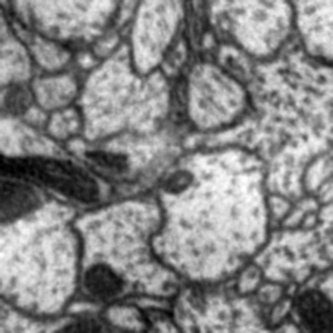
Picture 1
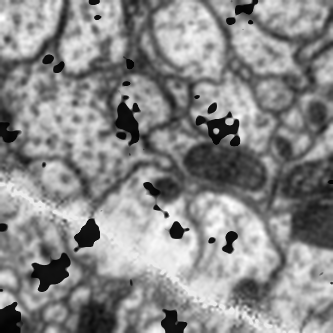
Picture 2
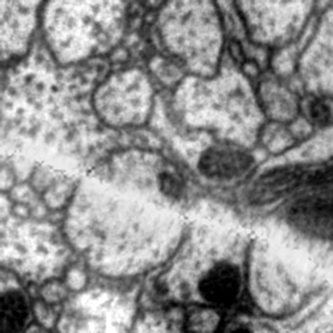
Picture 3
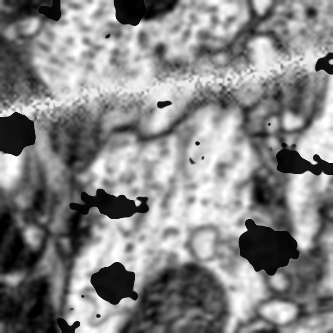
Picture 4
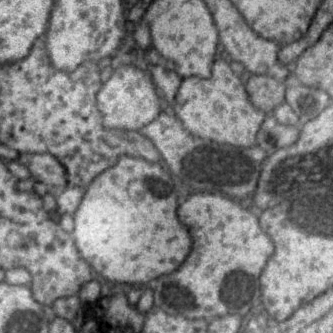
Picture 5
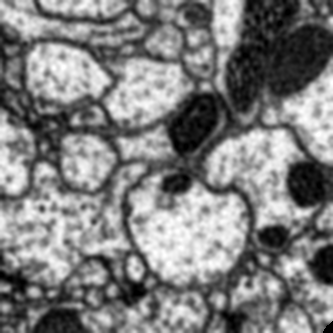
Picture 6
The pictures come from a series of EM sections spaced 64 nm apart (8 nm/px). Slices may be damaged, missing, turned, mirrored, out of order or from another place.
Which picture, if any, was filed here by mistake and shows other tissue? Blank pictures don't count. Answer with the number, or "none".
4

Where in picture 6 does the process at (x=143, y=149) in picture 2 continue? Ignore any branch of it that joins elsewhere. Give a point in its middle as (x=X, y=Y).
(x=44, y=238)

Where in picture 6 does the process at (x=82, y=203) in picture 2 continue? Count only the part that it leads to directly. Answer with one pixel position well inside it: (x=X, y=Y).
(x=134, y=269)

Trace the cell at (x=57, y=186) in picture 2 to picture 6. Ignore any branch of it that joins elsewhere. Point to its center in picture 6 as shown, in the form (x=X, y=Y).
(x=94, y=273)

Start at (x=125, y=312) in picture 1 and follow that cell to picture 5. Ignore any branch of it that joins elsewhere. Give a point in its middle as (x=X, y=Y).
(x=224, y=329)

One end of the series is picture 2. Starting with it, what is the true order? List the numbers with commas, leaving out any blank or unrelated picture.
2, 5, 6, 3, 1

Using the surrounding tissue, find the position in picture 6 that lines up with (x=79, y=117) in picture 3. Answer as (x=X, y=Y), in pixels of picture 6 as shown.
(x=73, y=209)

